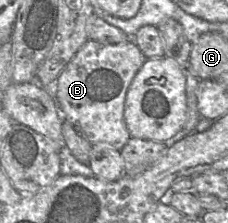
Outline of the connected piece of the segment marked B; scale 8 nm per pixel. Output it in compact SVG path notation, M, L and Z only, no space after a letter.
M88 39L59 74L53 87L53 96L63 118L73 124L91 144L103 143L120 151L130 138L124 121L126 93L146 59L133 39L114 45Z

